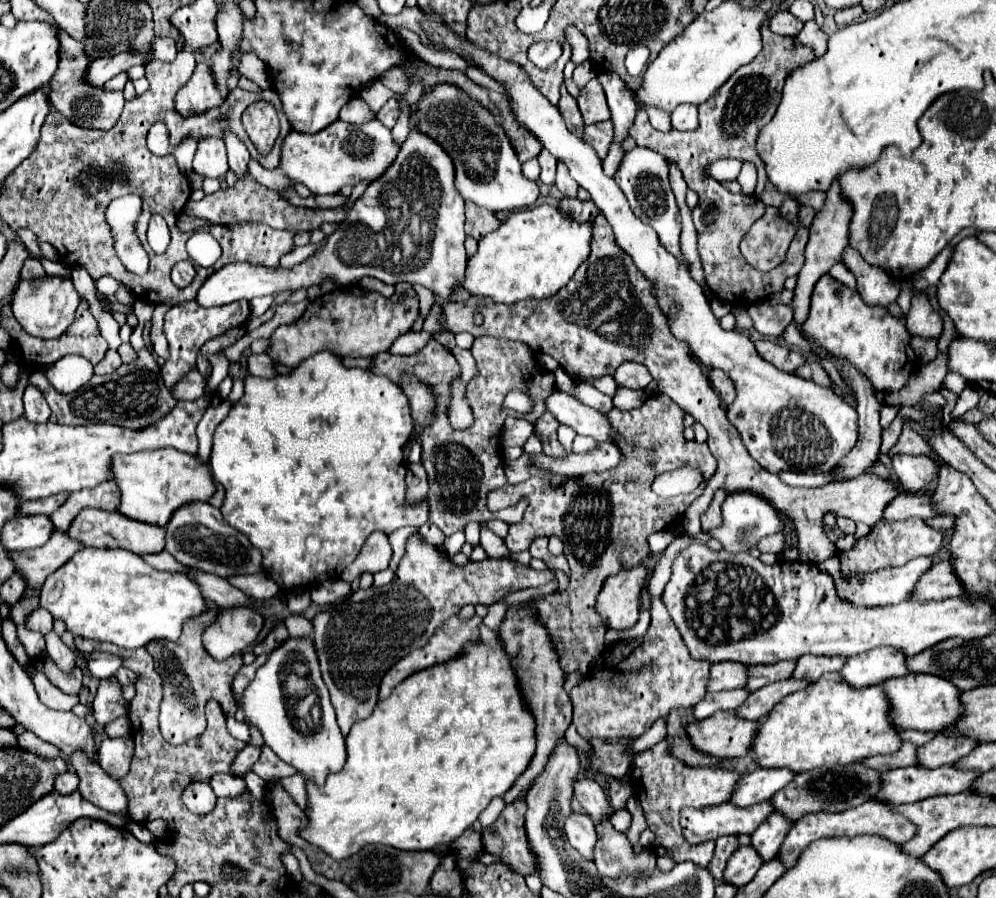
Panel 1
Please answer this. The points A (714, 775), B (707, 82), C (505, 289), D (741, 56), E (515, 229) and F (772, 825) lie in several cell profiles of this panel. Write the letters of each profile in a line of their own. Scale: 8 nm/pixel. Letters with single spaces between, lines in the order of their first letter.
A
B D
C E
F

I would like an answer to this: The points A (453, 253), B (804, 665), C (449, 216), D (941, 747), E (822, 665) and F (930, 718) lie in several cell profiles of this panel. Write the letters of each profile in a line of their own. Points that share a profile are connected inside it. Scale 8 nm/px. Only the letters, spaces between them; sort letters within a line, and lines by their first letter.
A C
B E
D
F

